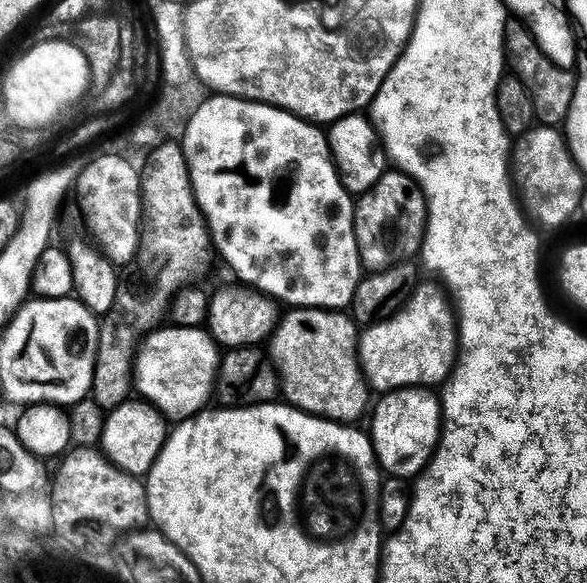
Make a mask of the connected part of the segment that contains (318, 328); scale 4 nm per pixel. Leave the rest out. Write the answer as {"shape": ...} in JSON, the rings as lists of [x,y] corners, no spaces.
{"shape":[[[295,309],[290,312],[292,315],[287,320],[280,322],[277,327],[277,332],[269,343],[269,354],[275,360],[280,371],[282,380],[285,382],[285,391],[291,394],[289,398],[290,406],[298,407],[300,411],[307,412],[308,415],[318,415],[321,419],[330,419],[333,423],[345,423],[348,425],[358,424],[359,418],[363,414],[370,412],[373,407],[373,399],[371,403],[371,391],[367,388],[369,384],[368,376],[365,374],[364,364],[361,362],[361,343],[359,347],[359,327],[353,320],[347,316],[347,313],[337,311],[329,311],[326,309]]]}

